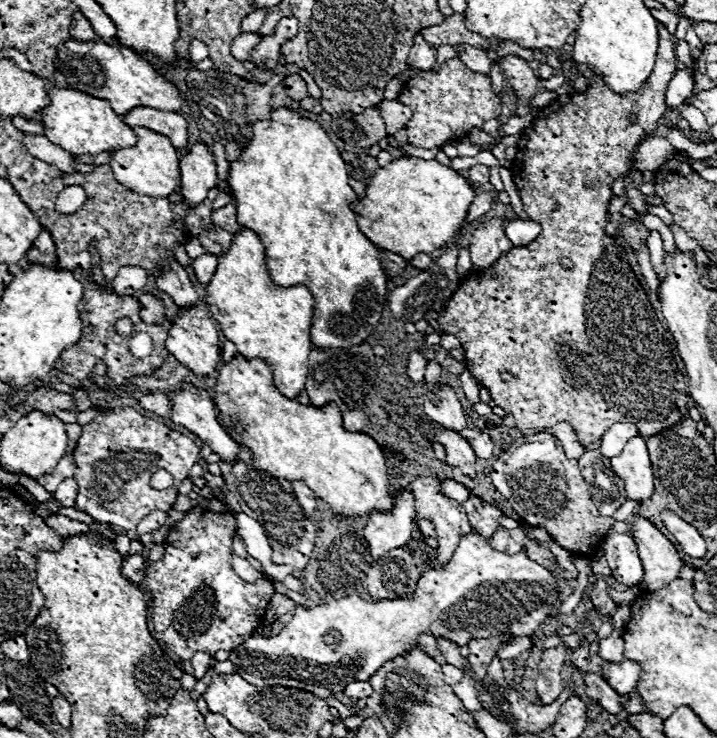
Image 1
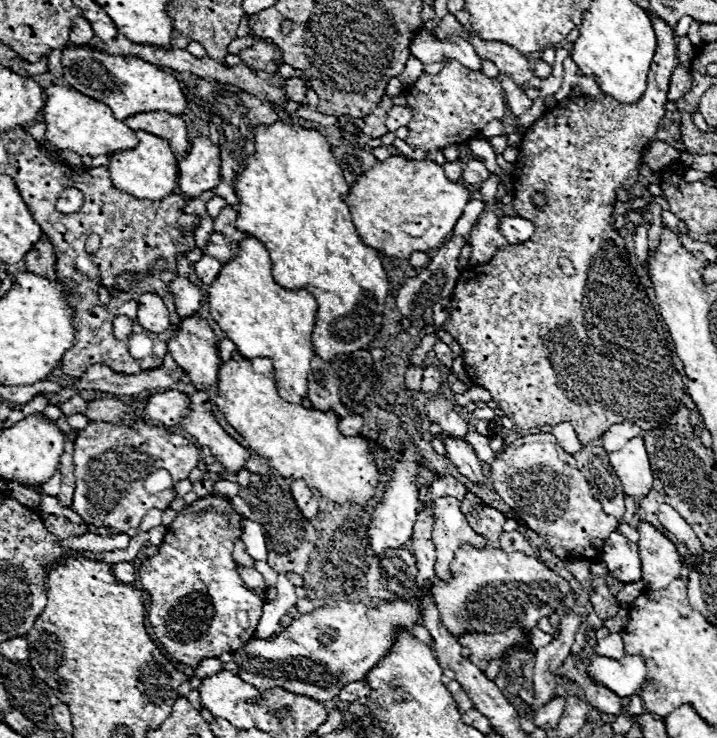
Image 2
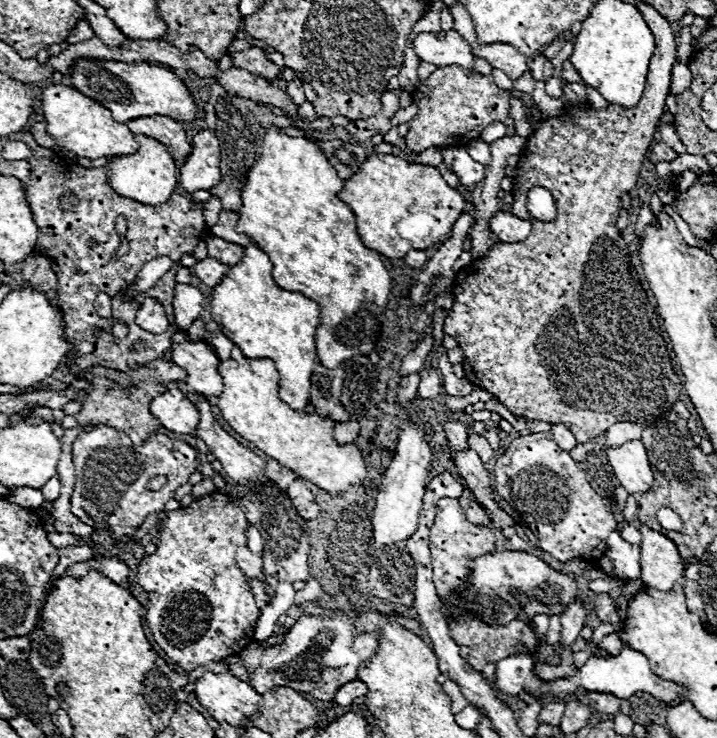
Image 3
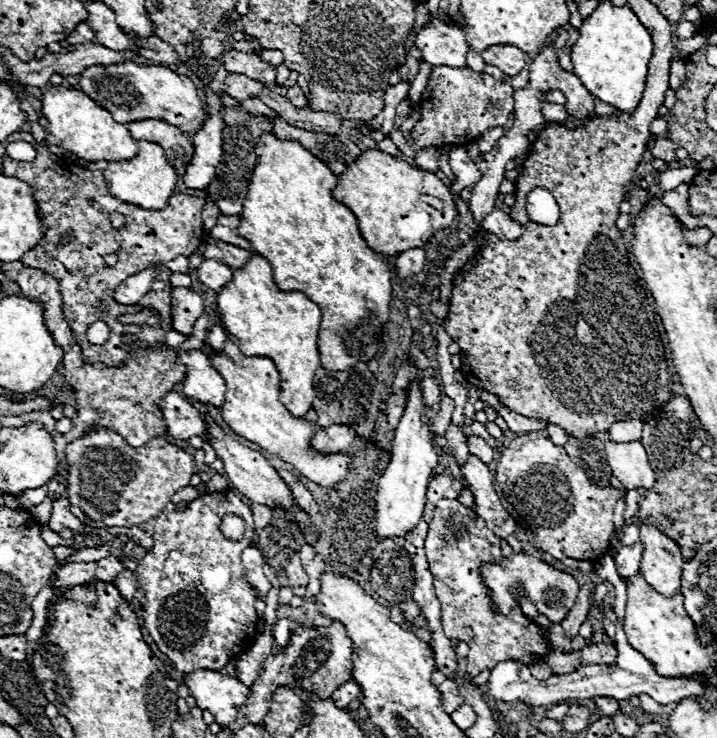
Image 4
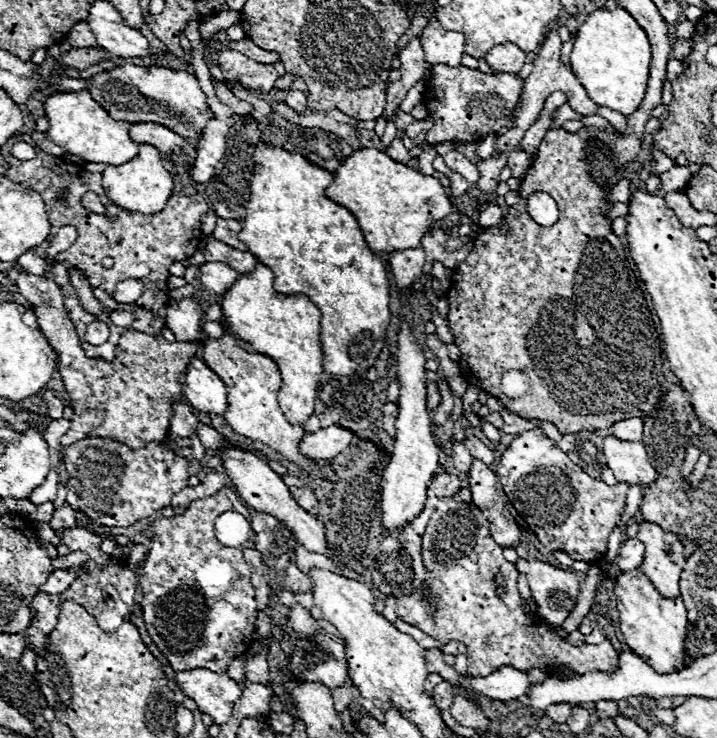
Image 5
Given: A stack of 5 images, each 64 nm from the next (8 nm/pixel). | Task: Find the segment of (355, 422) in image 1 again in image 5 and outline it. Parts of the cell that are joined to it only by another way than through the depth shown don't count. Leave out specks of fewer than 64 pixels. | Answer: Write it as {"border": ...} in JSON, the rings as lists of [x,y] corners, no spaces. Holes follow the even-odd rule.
{"border":[[[338,426],[320,428],[318,432],[304,436],[304,440],[300,444],[300,452],[304,452],[312,460],[316,460],[316,458],[330,460],[336,454],[344,452],[348,448],[348,444],[352,442],[352,438],[354,438],[354,432],[350,432],[346,428],[338,428]]]}

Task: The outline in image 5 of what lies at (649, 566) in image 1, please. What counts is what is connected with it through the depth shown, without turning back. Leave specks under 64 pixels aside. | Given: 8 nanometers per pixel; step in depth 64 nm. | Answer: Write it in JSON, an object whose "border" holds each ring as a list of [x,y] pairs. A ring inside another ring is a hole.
{"border":[[[652,522],[640,524],[638,538],[646,546],[644,562],[640,566],[642,572],[650,578],[654,588],[664,598],[676,598],[680,594],[680,572],[686,564],[682,542],[674,534],[662,530],[658,524]]]}

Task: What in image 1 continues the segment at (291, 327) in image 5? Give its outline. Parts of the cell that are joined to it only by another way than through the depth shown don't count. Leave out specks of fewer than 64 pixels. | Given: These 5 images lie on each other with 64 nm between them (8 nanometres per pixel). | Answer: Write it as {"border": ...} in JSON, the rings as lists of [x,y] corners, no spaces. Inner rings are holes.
{"border":[[[250,230],[234,234],[230,248],[218,256],[218,272],[206,286],[206,304],[220,324],[220,332],[236,344],[244,358],[260,358],[272,366],[274,386],[286,396],[296,398],[304,390],[308,376],[308,354],[312,350],[310,324],[314,298],[306,286],[276,286],[264,264],[264,246]]]}

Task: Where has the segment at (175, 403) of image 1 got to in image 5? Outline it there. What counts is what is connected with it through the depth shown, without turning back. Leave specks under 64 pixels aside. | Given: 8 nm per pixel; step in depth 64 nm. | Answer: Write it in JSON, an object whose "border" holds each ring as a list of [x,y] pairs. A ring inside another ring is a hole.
{"border":[[[234,444],[220,448],[220,452],[224,454],[224,468],[226,474],[232,480],[234,490],[238,492],[238,496],[242,496],[242,500],[254,508],[254,510],[262,510],[272,514],[274,518],[278,518],[280,522],[286,524],[286,528],[290,528],[296,534],[296,540],[308,548],[310,552],[318,552],[318,554],[326,554],[326,536],[324,536],[324,526],[322,522],[318,522],[314,516],[310,516],[306,510],[302,510],[296,500],[292,498],[288,486],[282,482],[282,478],[268,466],[268,462],[258,456],[256,452],[248,452],[244,448],[238,448]]]}

